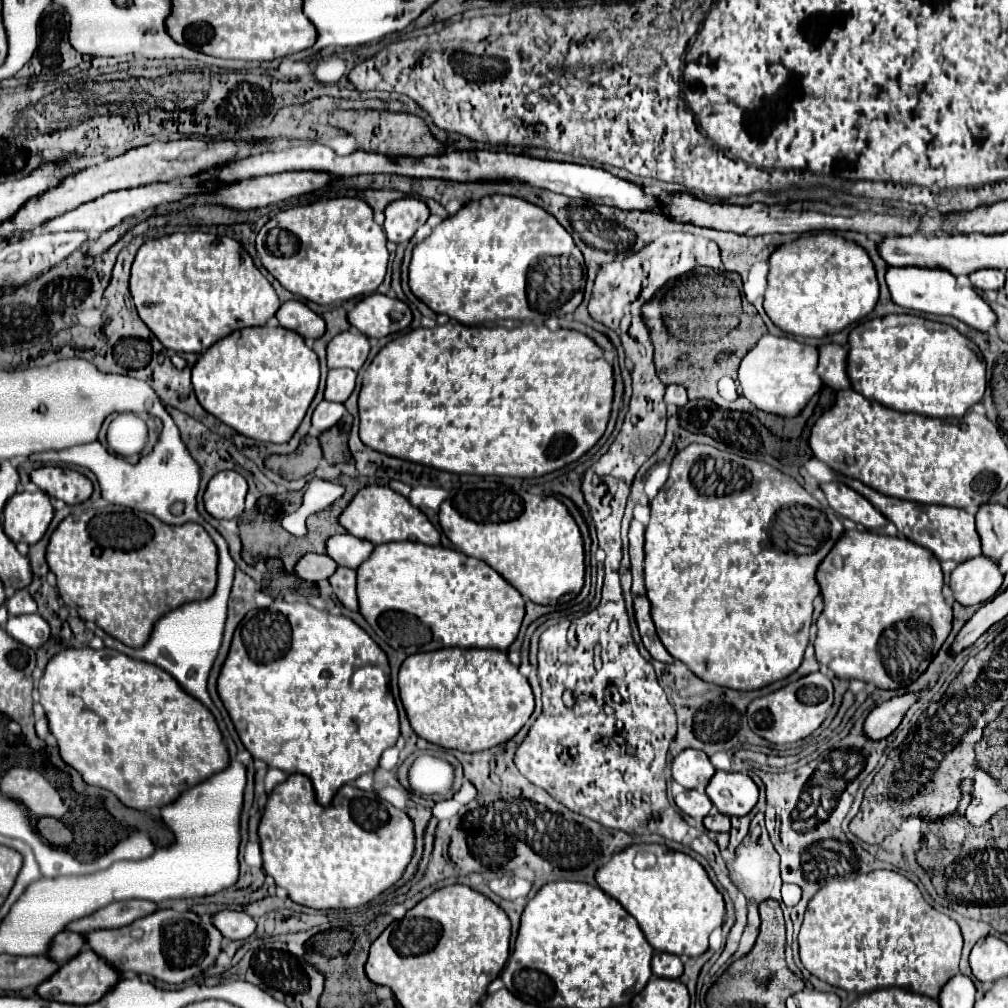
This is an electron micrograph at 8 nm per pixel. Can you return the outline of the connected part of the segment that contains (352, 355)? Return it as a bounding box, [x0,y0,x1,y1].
[327,331,371,371]

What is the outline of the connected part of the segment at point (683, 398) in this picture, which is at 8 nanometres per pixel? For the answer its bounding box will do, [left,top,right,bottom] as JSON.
[665,385,687,407]

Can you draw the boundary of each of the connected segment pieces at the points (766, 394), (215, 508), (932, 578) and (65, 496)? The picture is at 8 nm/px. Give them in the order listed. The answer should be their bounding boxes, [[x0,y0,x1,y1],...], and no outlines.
[[739,335,821,419],[203,471,247,519],[815,531,953,689],[31,467,93,505]]

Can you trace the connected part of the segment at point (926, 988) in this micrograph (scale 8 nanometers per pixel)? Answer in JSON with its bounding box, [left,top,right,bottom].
[799,871,963,999]

